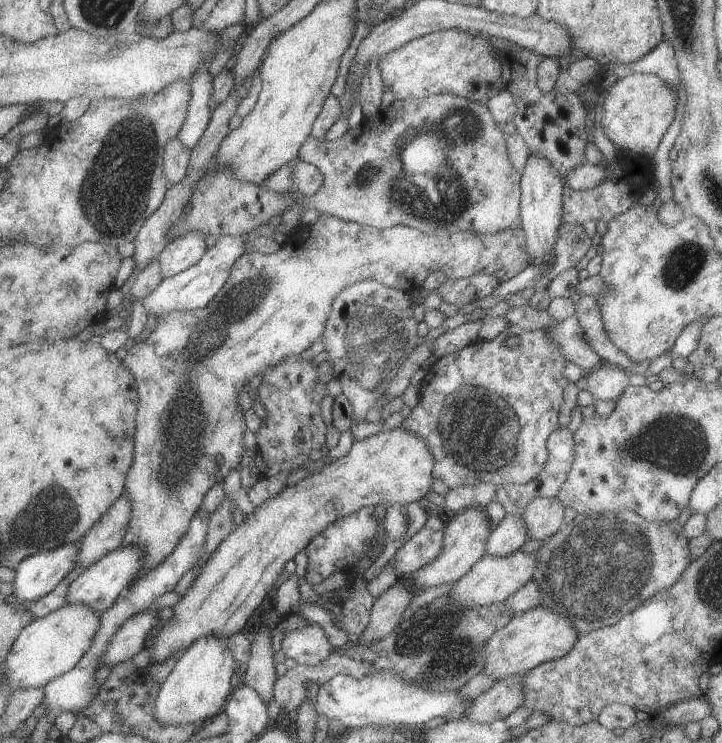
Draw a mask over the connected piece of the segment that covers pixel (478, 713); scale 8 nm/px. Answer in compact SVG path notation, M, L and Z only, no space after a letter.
M521 675L498 680L494 686L477 696L467 710L466 718L475 723L491 723L505 719L525 704Z

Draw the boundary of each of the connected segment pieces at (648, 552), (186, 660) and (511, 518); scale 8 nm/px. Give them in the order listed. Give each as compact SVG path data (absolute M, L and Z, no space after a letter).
M631 510L616 512L616 514L614 514L614 512L604 512L604 514L578 513L576 518L574 518L570 524L562 524L562 528L560 527L556 533L544 540L544 546L536 552L537 557L539 558L539 565L535 570L533 580L539 584L544 596L542 605L540 606L549 608L551 611L556 611L557 613L562 614L562 616L570 617L580 635L585 635L589 632L601 629L602 627L616 624L616 622L622 620L622 617L625 614L638 608L639 604L644 604L646 600L657 595L661 590L670 588L670 585L673 585L680 576L682 576L683 570L686 570L688 565L692 562L689 542L690 538L684 534L684 527L681 526L678 521L649 521L643 516L640 516L637 512Z
M210 635L195 640L182 652L169 676L159 689L155 702L155 717L163 725L211 721L222 712L234 691L230 678L234 674L234 657L228 649L228 638Z
M505 514L505 517L490 533L486 543L487 554L494 556L508 556L528 541L529 532L522 515Z

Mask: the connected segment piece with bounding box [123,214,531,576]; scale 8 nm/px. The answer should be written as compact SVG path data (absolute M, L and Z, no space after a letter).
M320 215L318 220L314 220L314 224L306 226L298 226L296 230L292 230L286 234L286 240L282 243L282 248L273 254L261 253L258 251L248 251L243 254L234 266L229 270L229 277L226 284L221 288L221 291L216 295L208 305L204 308L193 311L173 311L171 314L158 315L158 324L156 328L150 333L145 341L137 339L137 343L132 346L128 352L123 363L128 367L135 376L137 382L137 391L139 392L139 405L136 415L137 431L134 435L135 440L135 455L132 466L128 471L128 476L125 480L125 489L127 495L130 497L133 504L133 511L131 512L130 522L127 524L127 533L123 536L123 545L137 544L142 546L143 556L143 570L139 576L144 574L147 570L158 566L168 556L178 541L188 532L190 528L190 521L197 513L197 510L202 504L206 492L210 488L225 480L225 476L236 467L239 467L243 454L245 453L244 435L247 426L245 425L245 411L238 404L238 393L247 390L250 378L257 374L263 373L268 367L273 367L282 359L300 355L306 349L310 348L314 342L318 341L322 336L326 326L329 312L332 308L335 296L345 288L352 286L354 283L366 279L374 279L380 281L386 286L403 290L409 294L420 290L422 283L431 272L442 270L448 279L461 279L464 277L471 277L478 273L486 273L487 275L494 275L498 278L500 283L506 282L520 274L528 265L531 264L531 256L528 254L526 248L526 237L522 226L516 228L509 228L505 231L497 233L475 233L475 232L461 232L461 233L425 233L418 229L396 225L388 227L387 229L372 228L368 225L361 225L354 221L345 221L335 217L334 215Z

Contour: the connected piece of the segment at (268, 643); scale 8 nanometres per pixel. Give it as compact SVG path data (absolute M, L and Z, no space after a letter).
M263 624L255 634L251 642L251 657L241 681L242 684L253 688L267 705L272 700L274 683L278 679L270 630L268 625Z

